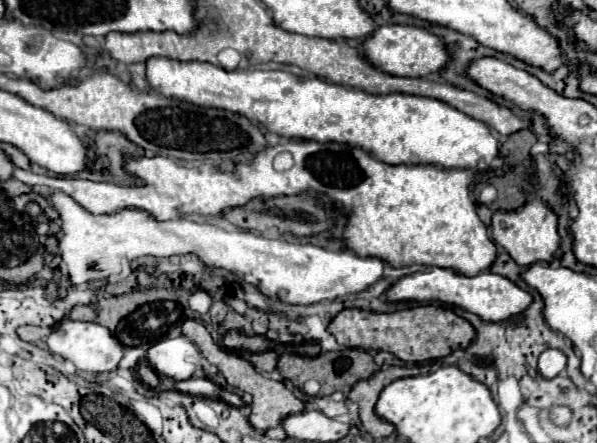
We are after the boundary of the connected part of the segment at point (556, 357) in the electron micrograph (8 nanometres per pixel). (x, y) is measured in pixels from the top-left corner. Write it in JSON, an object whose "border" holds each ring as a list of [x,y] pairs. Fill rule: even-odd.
{"border":[[[549,348],[539,356],[539,372],[543,378],[555,378],[567,366],[567,356],[561,350]]]}

